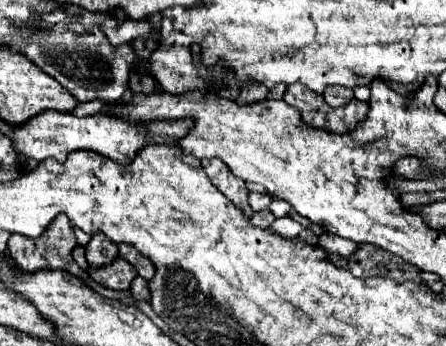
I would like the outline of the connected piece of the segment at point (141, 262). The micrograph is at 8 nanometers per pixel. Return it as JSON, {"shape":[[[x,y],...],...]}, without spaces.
{"shape":[[[136,254],[136,258],[132,258],[132,266],[134,266],[134,268],[138,270],[138,274],[140,274],[142,278],[146,278],[146,280],[150,280],[150,274],[154,274],[152,262],[150,262],[148,258],[140,256],[140,254]]]}

